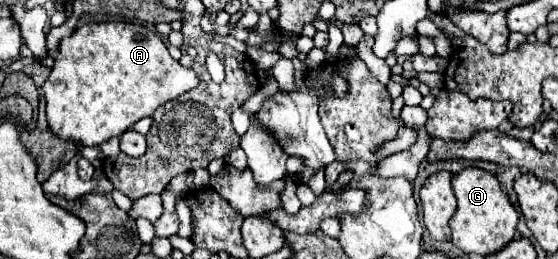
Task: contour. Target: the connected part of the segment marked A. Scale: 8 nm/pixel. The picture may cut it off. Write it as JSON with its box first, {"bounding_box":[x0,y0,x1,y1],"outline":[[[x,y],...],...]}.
{"bounding_box":[43,22,199,146],"outline":[[[91,22],[77,28],[71,36],[61,40],[55,66],[43,84],[47,100],[47,122],[53,134],[63,140],[81,142],[85,146],[99,146],[101,142],[121,136],[137,120],[151,116],[157,106],[199,86],[195,70],[181,66],[167,52],[167,46],[157,32],[147,24],[137,22]]]}

